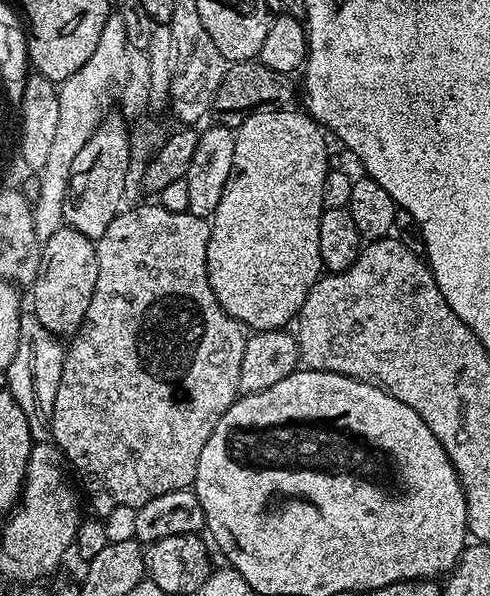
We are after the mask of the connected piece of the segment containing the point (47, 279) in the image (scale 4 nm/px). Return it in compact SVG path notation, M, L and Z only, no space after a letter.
M65 225L44 240L41 247L38 275L31 284L34 318L56 337L74 336L85 321L85 313L89 313L89 301L93 301L93 289L96 285L95 243Z

